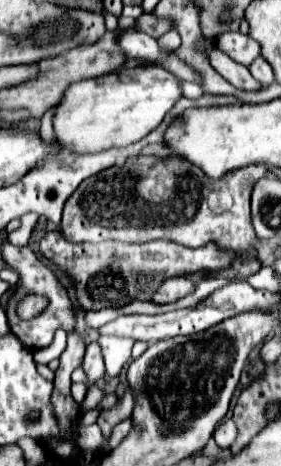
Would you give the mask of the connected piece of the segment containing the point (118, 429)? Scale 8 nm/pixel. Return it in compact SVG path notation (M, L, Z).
M123 420L121 424L117 424L115 428L113 428L113 432L111 432L111 448L117 448L119 446L119 442L127 436L127 432L131 430L131 420Z

